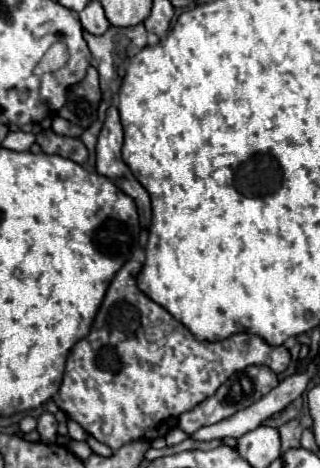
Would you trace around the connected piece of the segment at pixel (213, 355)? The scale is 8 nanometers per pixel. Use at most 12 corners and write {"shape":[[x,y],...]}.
{"shape":[[114,275],[56,405],[110,449],[154,441],[234,371],[254,333],[202,343]]}

